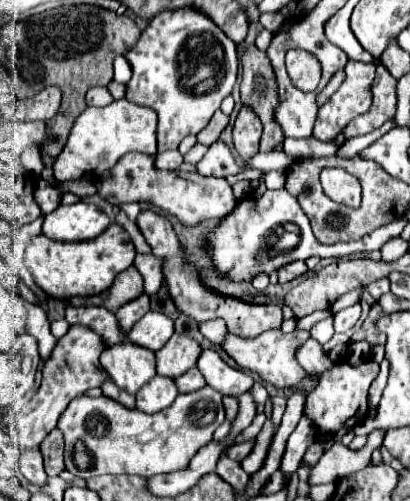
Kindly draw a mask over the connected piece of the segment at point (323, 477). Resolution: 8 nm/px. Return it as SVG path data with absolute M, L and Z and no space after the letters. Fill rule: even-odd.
M374 429L368 435L366 445L360 451L350 451L342 443L334 443L314 465L310 483L334 483L334 479L340 479L348 473L360 471L360 467L366 467L370 463L370 455L376 447L382 445L386 431L384 429Z

